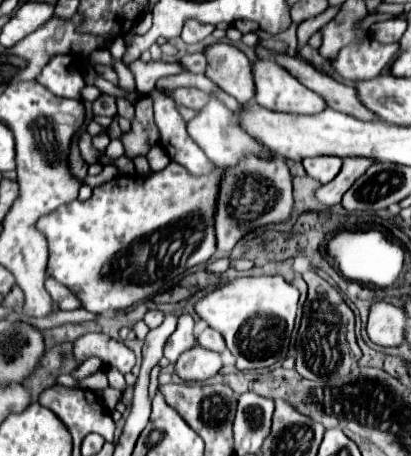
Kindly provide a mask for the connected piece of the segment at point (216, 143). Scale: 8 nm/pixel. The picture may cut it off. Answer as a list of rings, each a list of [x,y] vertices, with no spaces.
[[[210,95],[210,101],[202,111],[196,113],[194,119],[188,121],[188,133],[190,137],[200,145],[200,149],[206,153],[206,157],[216,165],[216,167],[230,167],[234,165],[244,153],[262,153],[264,147],[256,143],[246,131],[242,131],[236,123],[236,115],[216,97]]]

